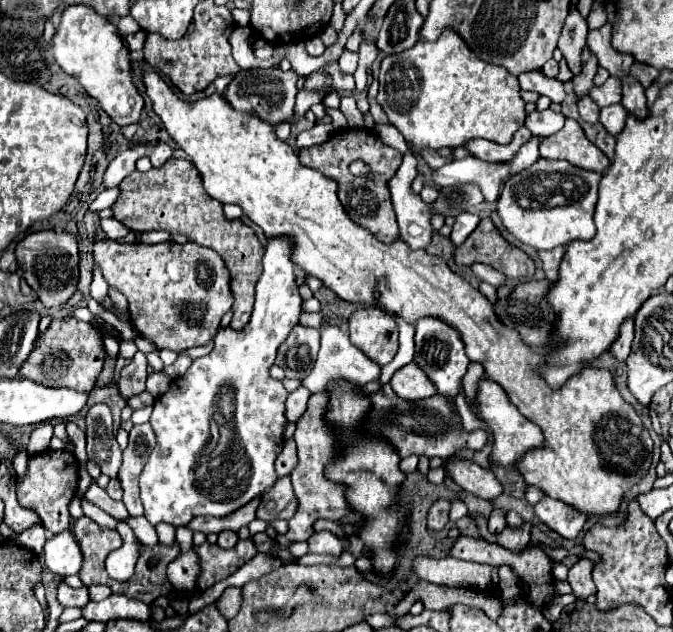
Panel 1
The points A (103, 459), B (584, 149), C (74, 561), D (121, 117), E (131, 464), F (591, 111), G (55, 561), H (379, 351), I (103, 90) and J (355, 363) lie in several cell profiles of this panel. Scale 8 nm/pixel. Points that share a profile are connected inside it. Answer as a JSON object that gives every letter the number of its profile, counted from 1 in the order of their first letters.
{"A":1,"B":2,"C":3,"D":4,"E":5,"F":6,"G":3,"H":7,"I":4,"J":8}

